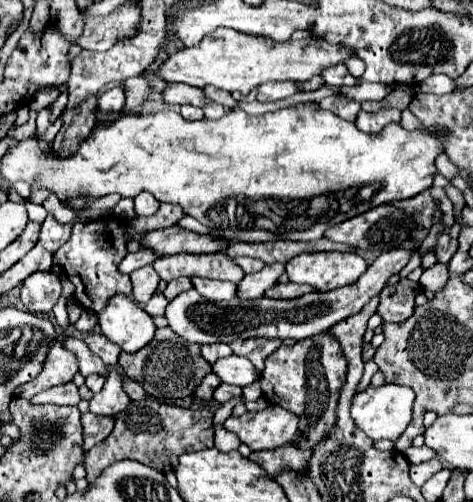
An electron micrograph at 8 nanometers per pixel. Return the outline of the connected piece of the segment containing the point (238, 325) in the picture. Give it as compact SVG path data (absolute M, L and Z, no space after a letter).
M399 247L391 249L387 253L381 253L373 265L365 271L365 275L349 285L339 287L327 293L307 293L297 299L269 299L261 297L255 301L211 301L201 297L195 289L179 293L167 307L165 317L169 321L169 327L181 335L185 341L205 345L205 341L217 341L217 343L231 343L235 339L249 339L249 337L265 337L265 339L305 339L319 335L321 331L331 329L341 319L347 319L361 311L361 307L375 297L389 281L389 277L397 275L411 259L411 255L417 253L417 247Z

